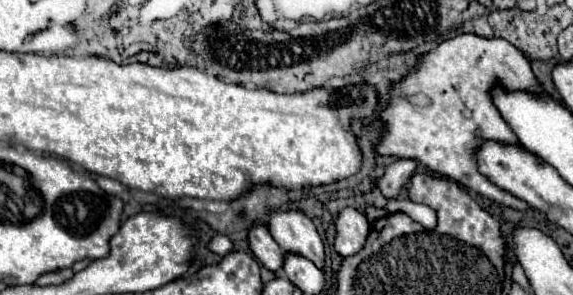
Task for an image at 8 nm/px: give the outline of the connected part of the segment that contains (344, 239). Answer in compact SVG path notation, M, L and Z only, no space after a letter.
M345 207L335 221L335 251L341 257L355 255L369 235L367 217L355 207Z

